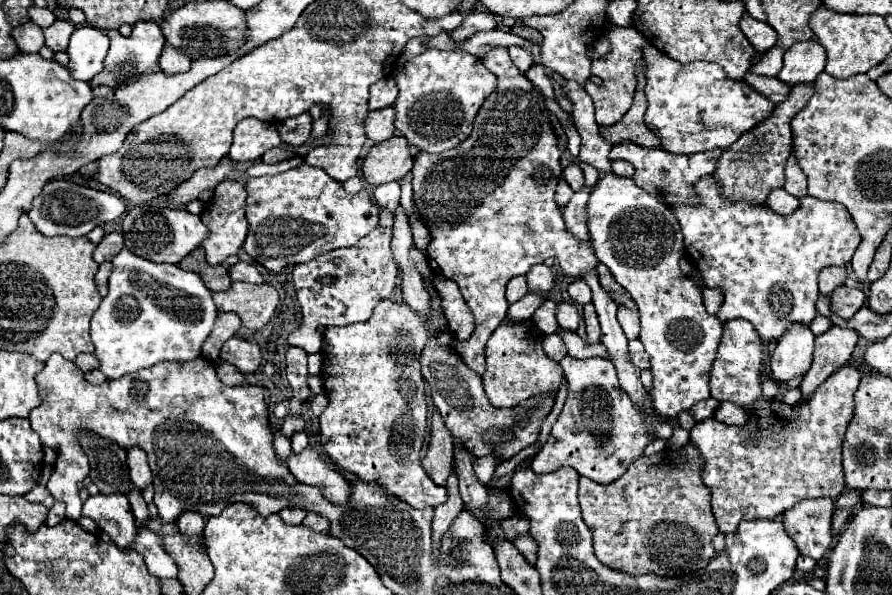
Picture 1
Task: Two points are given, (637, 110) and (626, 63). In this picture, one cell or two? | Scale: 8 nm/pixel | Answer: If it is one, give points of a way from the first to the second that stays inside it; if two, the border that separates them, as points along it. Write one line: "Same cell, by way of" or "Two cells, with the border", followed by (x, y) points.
Two cells, with the border (599, 125), (609, 126), (622, 120), (624, 114), (628, 112), (633, 104), (637, 89), (635, 72), (638, 67), (644, 66)

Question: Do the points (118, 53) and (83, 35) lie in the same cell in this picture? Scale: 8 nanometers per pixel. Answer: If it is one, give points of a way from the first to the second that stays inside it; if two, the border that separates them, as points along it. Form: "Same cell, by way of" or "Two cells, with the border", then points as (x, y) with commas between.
Two cells, with the border (89, 82), (104, 69), (104, 62), (110, 47), (110, 37), (107, 31)

